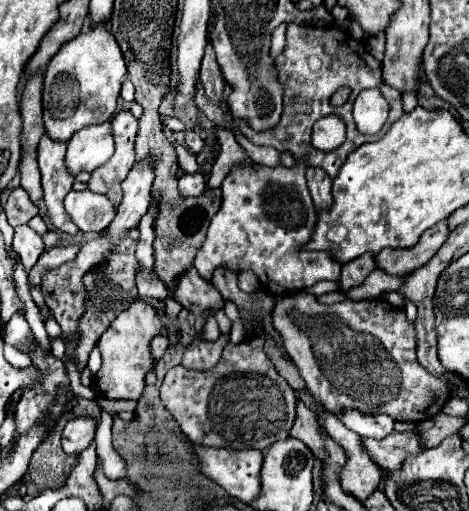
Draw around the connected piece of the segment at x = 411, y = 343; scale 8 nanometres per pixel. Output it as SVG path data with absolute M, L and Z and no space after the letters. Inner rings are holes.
M301 290L295 294L279 296L271 316L273 328L283 338L285 352L301 370L301 376L313 396L321 404L325 404L331 414L337 414L341 408L357 408L363 414L389 414L391 418L399 418L401 422L421 422L421 417L433 418L437 412L441 412L443 404L449 400L447 380L429 376L429 372L425 372L425 368L417 364L413 322L407 322L401 308L391 306L381 298L363 302L345 300L341 304L321 304L317 302L317 296ZM429 386L439 386L439 394L435 394Z

